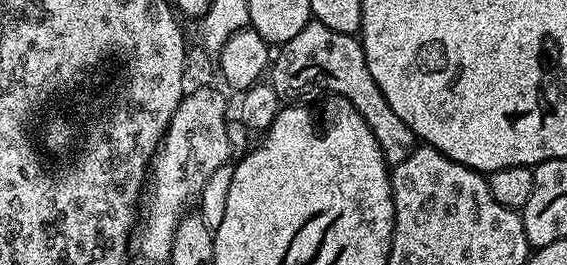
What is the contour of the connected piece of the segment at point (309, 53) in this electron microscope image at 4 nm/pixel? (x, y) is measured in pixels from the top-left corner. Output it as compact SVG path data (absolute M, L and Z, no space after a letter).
M312 21L297 33L297 37L293 37L293 41L282 44L278 51L279 56L274 56L269 67L269 86L276 91L280 101L310 100L316 87L323 91L319 93L349 101L349 105L365 117L365 125L373 129L373 137L377 137L377 145L388 165L405 161L405 157L415 151L415 134L401 117L397 117L397 113L393 113L389 101L385 101L385 93L377 89L373 73L369 73L369 65L365 65L363 44L355 35L333 33L333 29Z

